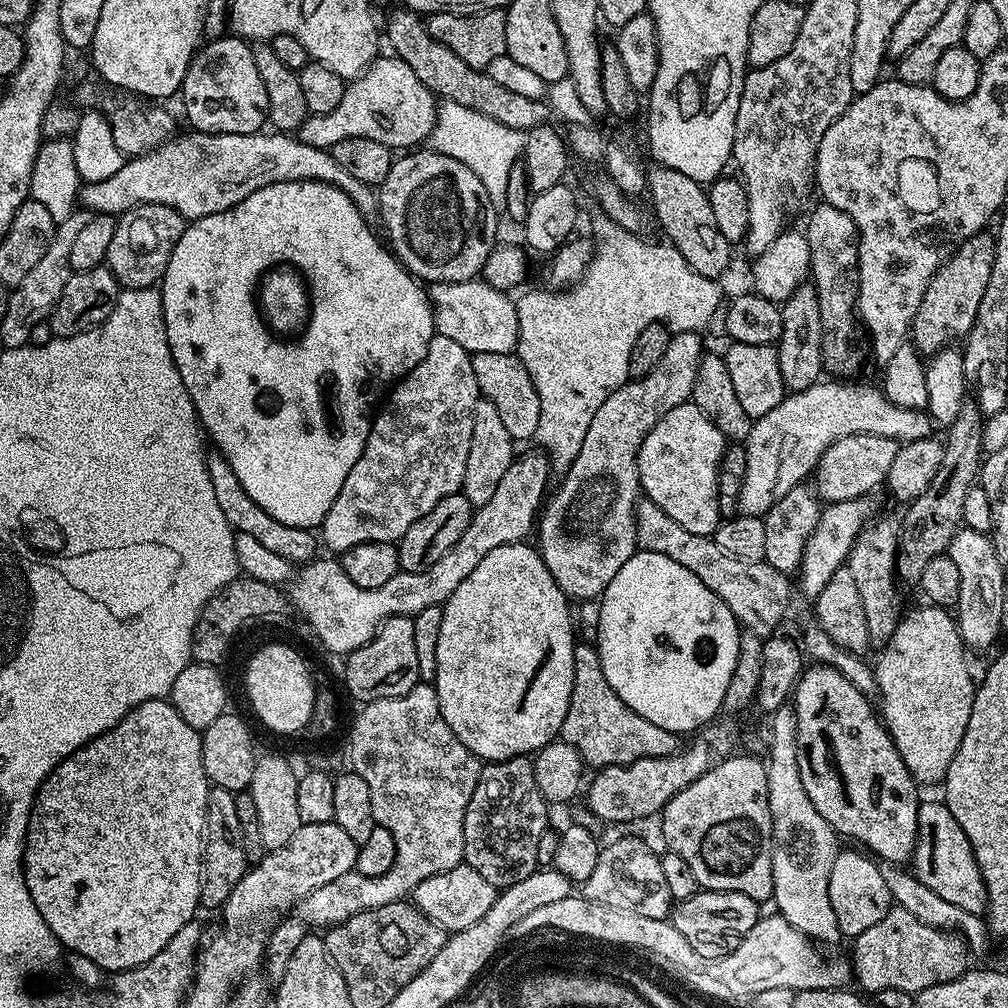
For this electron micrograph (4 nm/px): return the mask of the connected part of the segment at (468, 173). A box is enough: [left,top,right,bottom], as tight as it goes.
[378,150,498,285]

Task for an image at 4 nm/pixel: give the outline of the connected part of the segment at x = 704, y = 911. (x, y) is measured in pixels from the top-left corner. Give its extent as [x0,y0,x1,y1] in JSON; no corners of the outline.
[670,890,762,961]

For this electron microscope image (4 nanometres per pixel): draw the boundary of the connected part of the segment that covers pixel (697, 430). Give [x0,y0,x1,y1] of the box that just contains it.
[635,402,726,536]

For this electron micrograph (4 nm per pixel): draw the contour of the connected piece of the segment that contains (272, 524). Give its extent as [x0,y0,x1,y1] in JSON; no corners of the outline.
[210,470,318,566]

